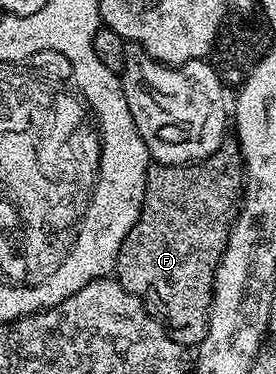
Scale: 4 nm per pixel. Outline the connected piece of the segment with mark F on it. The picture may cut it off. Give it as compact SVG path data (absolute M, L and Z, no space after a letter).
M234 142L224 143L203 160L182 165L154 162L146 172L142 209L120 246L113 275L133 296L158 299L157 315L180 345L197 346L208 334L214 271L241 202L242 156Z

